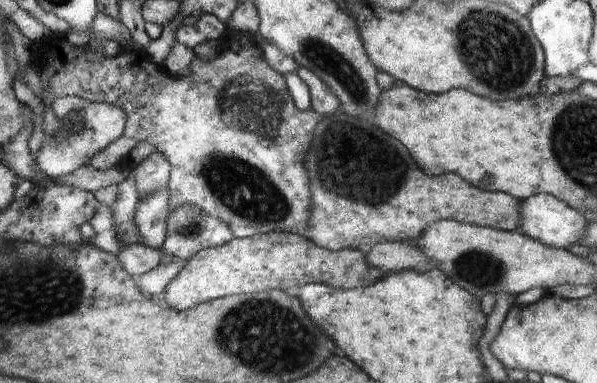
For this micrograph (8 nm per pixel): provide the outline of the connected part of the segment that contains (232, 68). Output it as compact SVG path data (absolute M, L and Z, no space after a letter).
M227 28L223 36L219 38L220 52L212 61L202 61L196 56L193 64L190 66L190 72L187 75L177 76L170 73L163 64L158 65L150 60L150 54L145 48L129 49L129 52L122 52L117 57L98 57L93 53L88 46L79 47L69 42L65 34L51 36L49 40L35 44L34 55L31 57L29 68L25 72L25 81L31 87L32 91L42 100L41 86L49 86L54 90L55 98L58 96L75 95L88 100L108 100L118 102L118 107L126 114L126 125L120 137L109 143L104 149L101 149L94 157L89 165L94 169L107 170L113 167L119 167L121 164L128 164L131 151L136 144L143 141L149 141L155 151L162 152L170 164L170 177L168 180L168 192L165 195L170 200L170 212L177 207L191 206L199 207L201 211L216 216L225 224L232 228L232 232L238 239L245 237L253 237L268 232L286 232L295 233L307 237L309 227L312 220L312 199L311 188L307 182L307 172L303 166L303 158L311 146L313 140L313 130L317 126L317 122L321 120L320 113L317 113L313 108L307 110L299 110L294 103L293 97L287 88L284 76L273 69L264 56L264 51L259 44L253 39L252 35L247 33L235 32Z

